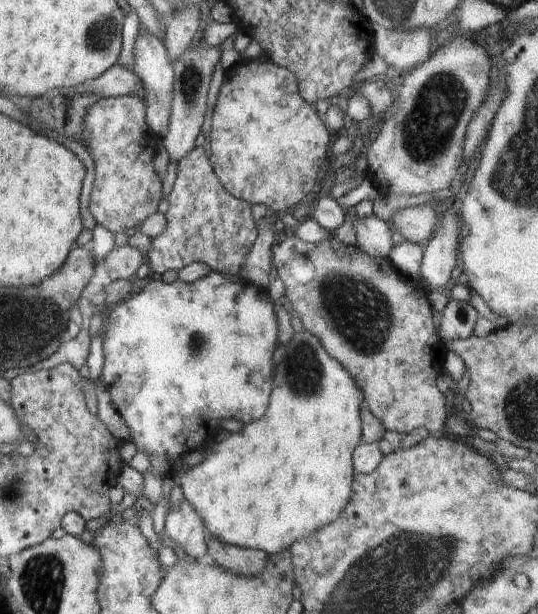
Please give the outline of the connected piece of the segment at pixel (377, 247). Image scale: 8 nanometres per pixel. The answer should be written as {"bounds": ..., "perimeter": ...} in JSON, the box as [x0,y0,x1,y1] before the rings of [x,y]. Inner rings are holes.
{"bounds":[351,214,392,259],"perimeter":[[[372,214],[369,220],[358,220],[355,216],[351,219],[354,233],[357,234],[356,246],[370,257],[387,259],[392,251],[392,233],[390,225]]]}

